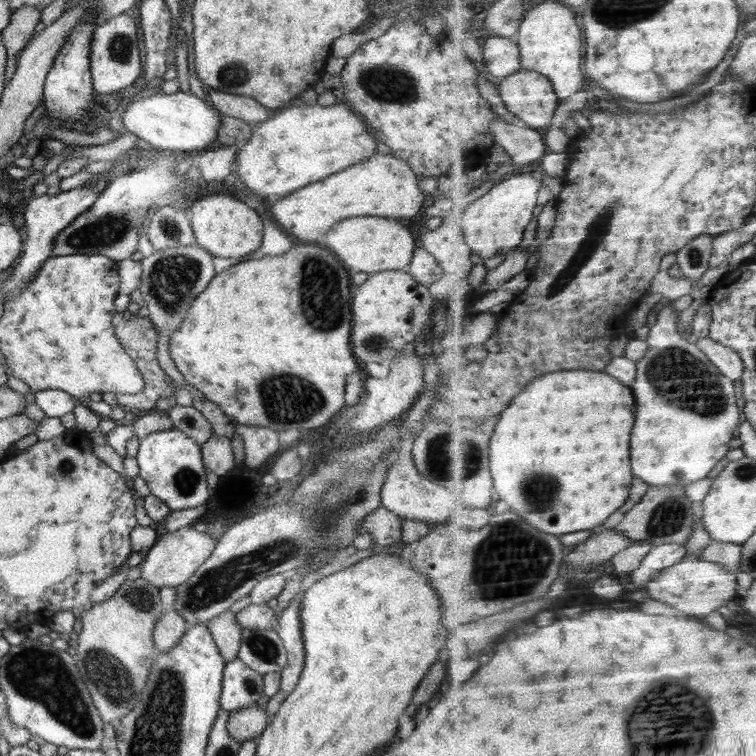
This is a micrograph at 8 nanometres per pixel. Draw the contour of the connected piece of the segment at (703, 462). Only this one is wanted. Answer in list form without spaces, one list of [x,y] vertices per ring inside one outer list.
[[[665,307],[651,328],[648,354],[638,363],[638,380],[634,392],[640,412],[634,428],[634,474],[656,486],[690,486],[704,480],[732,450],[730,442],[738,438],[736,430],[742,425],[743,399],[738,397],[734,381],[718,368],[698,346],[698,340],[686,340],[678,328],[678,311]]]

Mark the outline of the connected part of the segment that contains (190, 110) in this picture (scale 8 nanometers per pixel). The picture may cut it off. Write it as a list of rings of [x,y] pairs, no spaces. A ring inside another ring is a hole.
[[[177,91],[167,94],[159,92],[147,98],[134,99],[127,104],[122,114],[122,124],[128,133],[149,142],[154,148],[170,150],[198,150],[215,141],[220,115],[212,105],[191,93]]]

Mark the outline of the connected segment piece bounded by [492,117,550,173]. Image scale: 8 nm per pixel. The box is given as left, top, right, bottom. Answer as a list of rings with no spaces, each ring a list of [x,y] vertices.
[[[500,117],[492,127],[493,132],[496,133],[497,144],[511,155],[515,173],[523,166],[538,162],[550,152],[539,129],[523,123],[509,124]]]

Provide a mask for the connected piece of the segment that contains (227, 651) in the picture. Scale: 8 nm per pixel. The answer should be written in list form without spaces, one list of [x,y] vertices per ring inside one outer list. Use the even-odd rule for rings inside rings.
[[[225,610],[205,624],[219,648],[222,658],[226,662],[236,659],[242,642],[242,628],[237,623],[235,614],[230,610]]]

